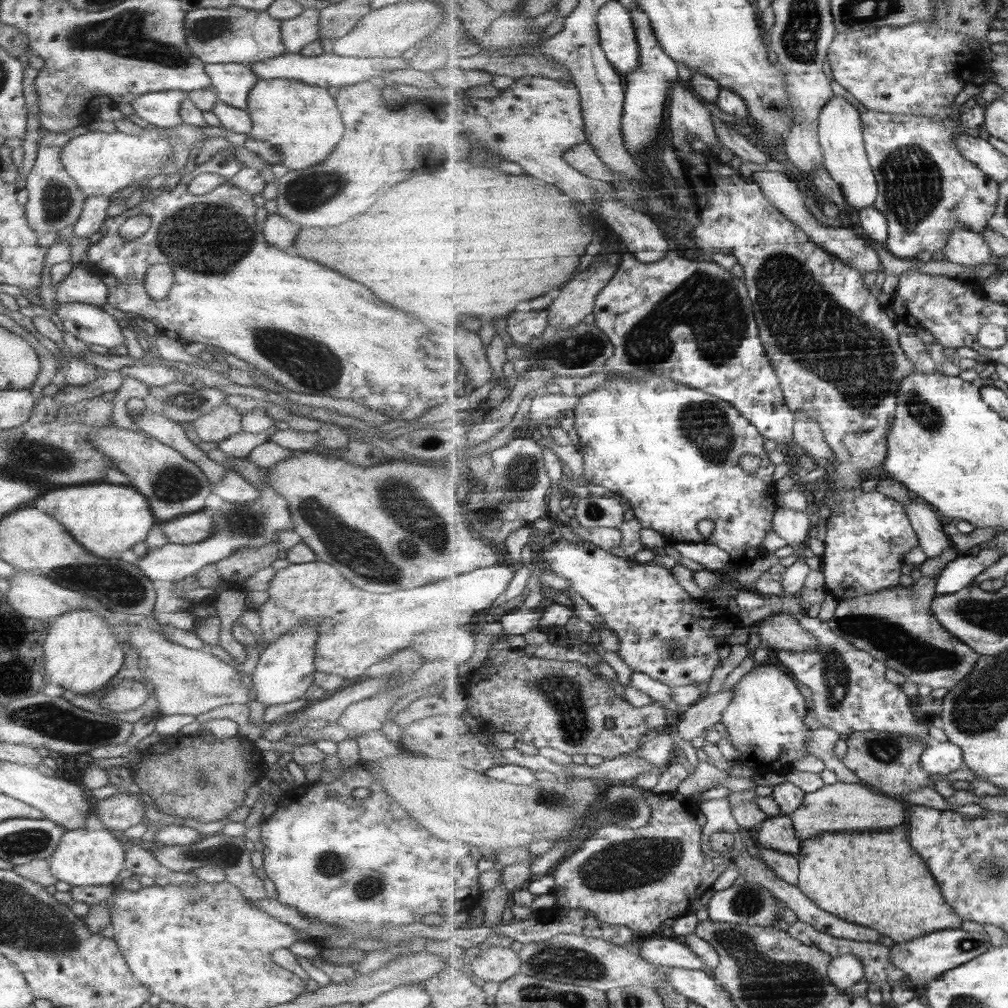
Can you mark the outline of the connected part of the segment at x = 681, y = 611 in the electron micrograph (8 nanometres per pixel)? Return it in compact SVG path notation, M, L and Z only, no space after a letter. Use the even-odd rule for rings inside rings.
M559 540L558 544L546 547L536 555L536 560L547 564L559 577L569 581L569 586L577 592L605 620L603 627L609 628L619 638L618 656L633 672L651 675L669 687L701 685L708 686L719 666L719 650L728 645L726 639L714 635L714 627L730 622L731 617L725 608L713 606L705 598L693 598L692 594L677 580L672 567L656 561L637 562L623 559L589 541L569 542Z

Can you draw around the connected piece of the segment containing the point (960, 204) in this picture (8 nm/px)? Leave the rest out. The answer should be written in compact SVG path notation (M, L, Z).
M975 104L960 113L960 118L939 114L935 116L897 115L867 109L861 115L864 141L879 184L879 195L874 205L888 221L889 240L885 248L895 257L912 259L920 252L945 252L949 235L958 223L966 223L975 233L985 233L987 224L997 211L1000 200L1000 182L990 177L978 164L969 160L957 144L957 136L973 132L973 128L986 130L986 110Z

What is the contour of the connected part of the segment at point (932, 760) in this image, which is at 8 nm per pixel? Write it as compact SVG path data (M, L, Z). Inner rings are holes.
M934 742L922 755L922 766L932 777L951 774L965 764L965 754L953 742Z

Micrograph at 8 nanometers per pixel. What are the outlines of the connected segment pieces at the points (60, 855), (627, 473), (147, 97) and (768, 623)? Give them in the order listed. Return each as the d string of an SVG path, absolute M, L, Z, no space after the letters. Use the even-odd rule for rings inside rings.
M79 830L64 831L59 844L53 849L47 859L48 869L53 878L70 884L71 887L92 887L117 883L117 874L123 869L125 856L121 840L117 840L107 830Z
M614 376L603 386L598 386L593 392L580 396L580 403L574 408L574 428L579 436L579 449L584 454L584 474L591 485L605 487L614 494L623 497L633 508L635 517L640 521L642 528L652 528L659 532L668 543L674 542L706 542L716 544L731 555L730 562L739 567L751 564L755 558L763 556L768 551L763 548L763 540L769 532L774 531L773 519L778 509L777 492L774 489L773 472L777 468L772 460L769 460L769 450L766 447L767 439L760 433L760 430L747 420L730 402L717 398L708 392L679 384L670 378L663 376L650 376L646 380L638 378L625 378ZM745 454L751 454L760 458L760 467L754 472L745 472L741 468L741 458ZM701 520L711 520L714 523L714 530L708 537L703 537L697 524Z
M161 91L148 92L130 100L133 114L153 127L168 129L179 124L178 110L185 92Z
M783 611L760 621L759 638L768 648L793 653L818 648L819 639L798 621L796 616Z

